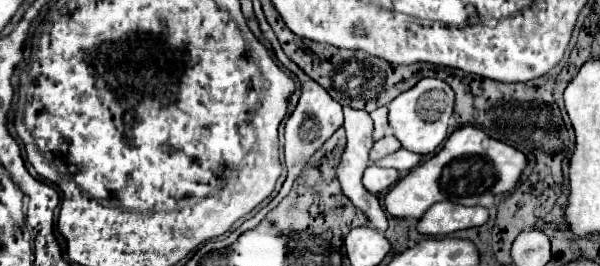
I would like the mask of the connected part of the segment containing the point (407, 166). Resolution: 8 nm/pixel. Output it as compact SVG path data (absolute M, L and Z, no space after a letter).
M400 148L398 152L394 152L394 154L386 156L386 158L382 158L376 166L394 168L394 170L398 170L398 172L410 172L412 168L416 168L416 166L420 164L420 160L422 160L422 156L418 156L418 154L414 154L414 152L408 152L408 150L404 150L404 148Z

